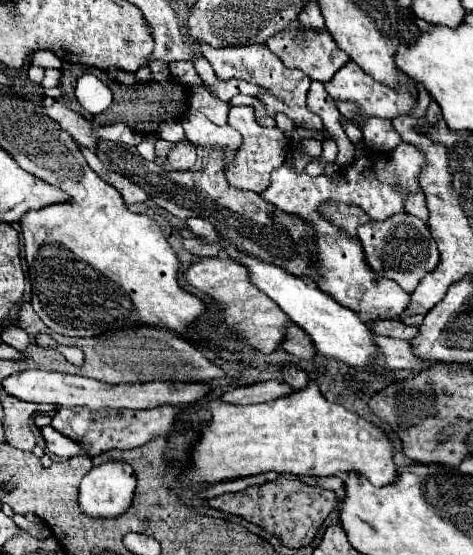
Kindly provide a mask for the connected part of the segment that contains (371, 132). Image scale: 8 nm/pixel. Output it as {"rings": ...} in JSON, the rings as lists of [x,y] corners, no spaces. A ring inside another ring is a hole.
{"rings":[[[369,118],[369,122],[365,122],[361,130],[363,130],[363,140],[371,150],[391,152],[395,146],[401,144],[401,136],[395,132],[391,120]]]}

